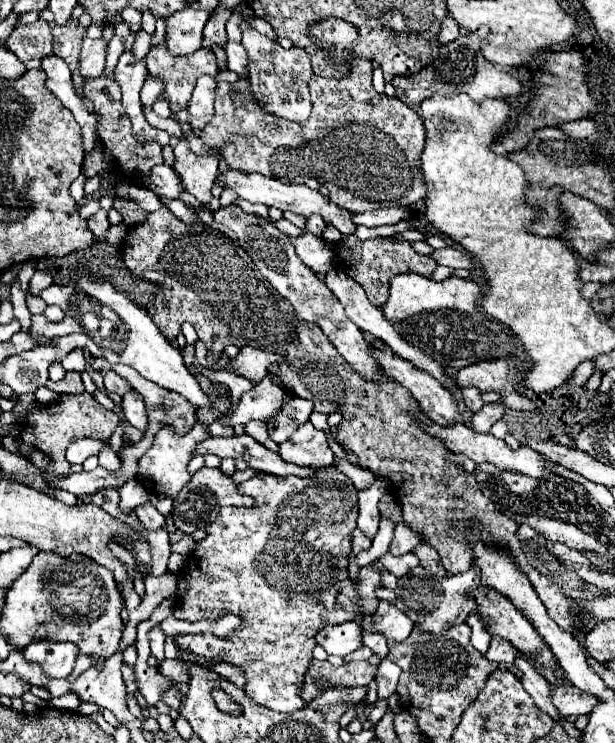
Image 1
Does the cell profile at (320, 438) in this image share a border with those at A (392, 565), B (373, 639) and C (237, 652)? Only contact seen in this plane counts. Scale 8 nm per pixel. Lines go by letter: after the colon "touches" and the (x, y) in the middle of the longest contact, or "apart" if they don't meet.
A: apart
B: apart
C: touches (324, 467)

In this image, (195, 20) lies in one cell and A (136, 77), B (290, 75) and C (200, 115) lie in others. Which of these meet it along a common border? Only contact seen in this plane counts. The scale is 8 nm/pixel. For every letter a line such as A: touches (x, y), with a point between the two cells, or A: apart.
A: apart
B: apart
C: apart

